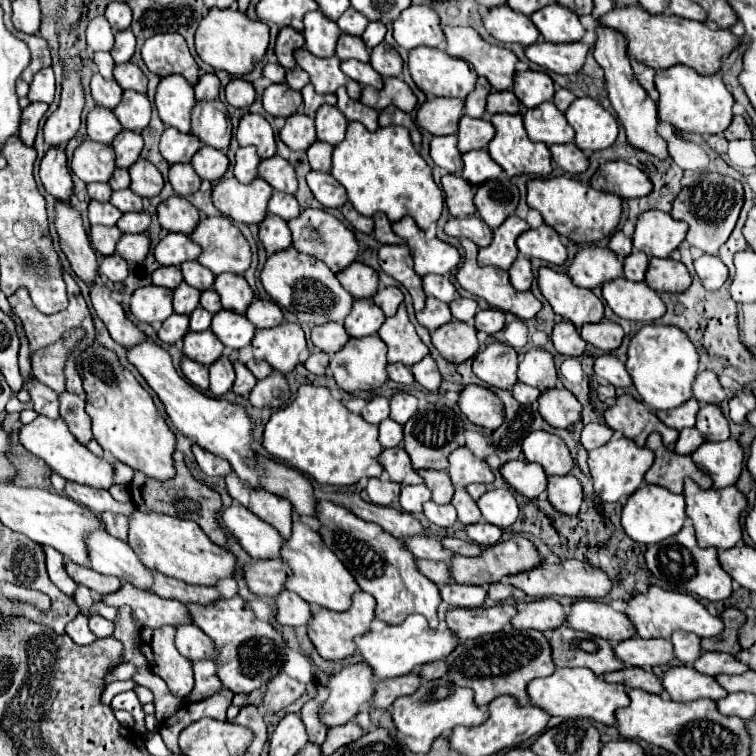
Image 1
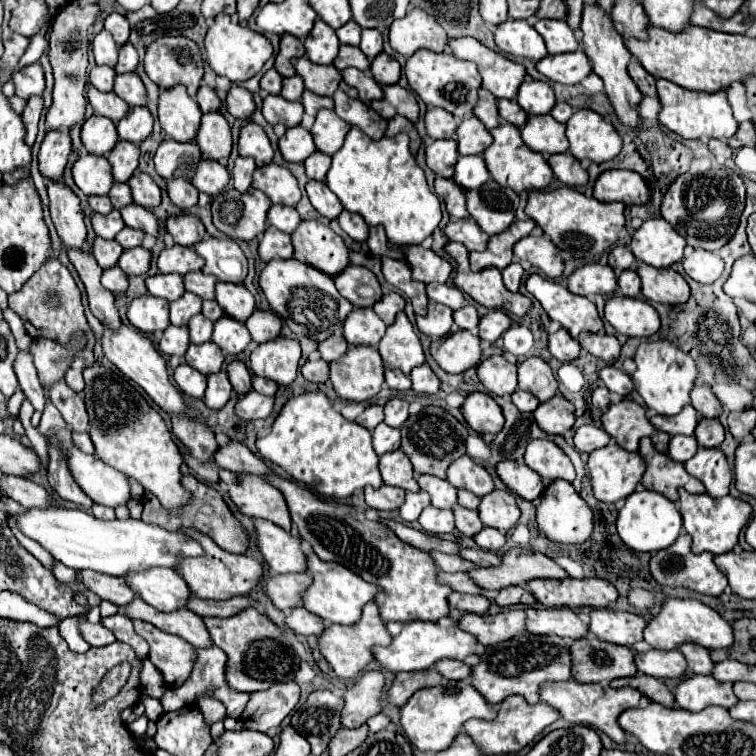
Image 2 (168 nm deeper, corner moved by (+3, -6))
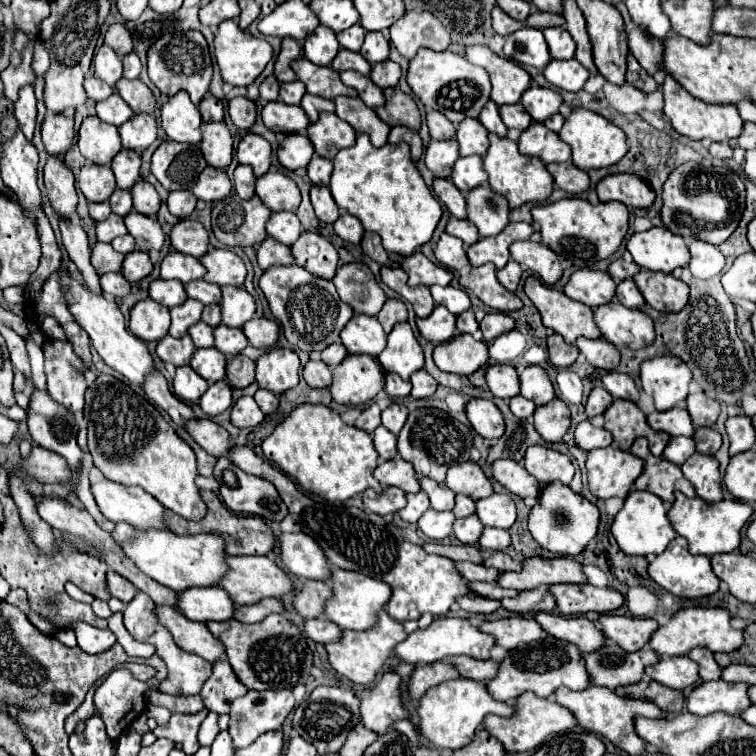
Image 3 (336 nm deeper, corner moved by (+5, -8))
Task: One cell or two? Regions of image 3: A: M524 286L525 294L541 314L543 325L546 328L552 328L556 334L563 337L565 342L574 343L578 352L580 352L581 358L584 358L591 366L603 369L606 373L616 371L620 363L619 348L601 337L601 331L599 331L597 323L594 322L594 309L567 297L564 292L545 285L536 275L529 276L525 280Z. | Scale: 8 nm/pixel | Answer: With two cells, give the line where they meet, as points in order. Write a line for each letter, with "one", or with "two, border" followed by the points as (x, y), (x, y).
A: two, border (602, 337), (589, 338), (580, 336), (574, 343)

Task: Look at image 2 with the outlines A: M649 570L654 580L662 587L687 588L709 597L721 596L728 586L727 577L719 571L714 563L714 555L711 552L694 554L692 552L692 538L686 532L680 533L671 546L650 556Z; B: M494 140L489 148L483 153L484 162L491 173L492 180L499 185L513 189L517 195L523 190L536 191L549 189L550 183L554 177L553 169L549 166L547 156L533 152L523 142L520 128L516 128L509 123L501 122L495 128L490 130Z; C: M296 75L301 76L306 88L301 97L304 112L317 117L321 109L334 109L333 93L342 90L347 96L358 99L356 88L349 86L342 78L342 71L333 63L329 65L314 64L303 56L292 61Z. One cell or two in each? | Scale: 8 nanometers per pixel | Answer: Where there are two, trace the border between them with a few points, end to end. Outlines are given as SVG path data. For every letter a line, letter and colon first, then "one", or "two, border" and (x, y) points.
A: one
B: one
C: two, border (306, 89), (319, 95), (331, 97)

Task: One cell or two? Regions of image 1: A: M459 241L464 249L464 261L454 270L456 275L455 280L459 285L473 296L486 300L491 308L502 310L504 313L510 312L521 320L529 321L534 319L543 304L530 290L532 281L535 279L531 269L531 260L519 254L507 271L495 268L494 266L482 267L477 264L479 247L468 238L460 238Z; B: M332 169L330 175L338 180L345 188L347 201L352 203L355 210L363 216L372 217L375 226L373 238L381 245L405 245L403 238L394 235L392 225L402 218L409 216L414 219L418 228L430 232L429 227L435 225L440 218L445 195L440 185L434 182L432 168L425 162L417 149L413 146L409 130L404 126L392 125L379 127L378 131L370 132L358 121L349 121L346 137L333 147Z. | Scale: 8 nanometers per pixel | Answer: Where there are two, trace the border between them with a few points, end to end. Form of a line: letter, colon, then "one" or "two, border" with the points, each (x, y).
A: two, border (507, 271), (508, 280), (516, 289), (529, 290)
B: two, border (370, 216), (373, 213), (381, 212), (392, 223)

